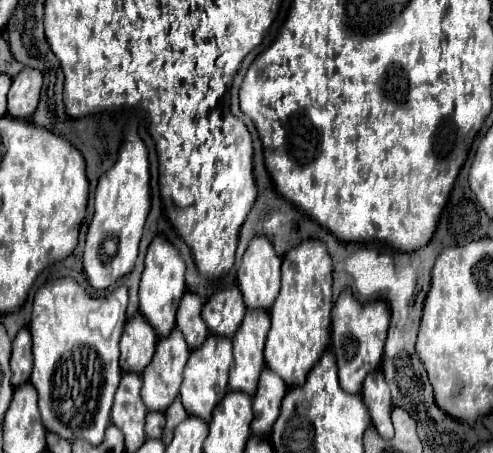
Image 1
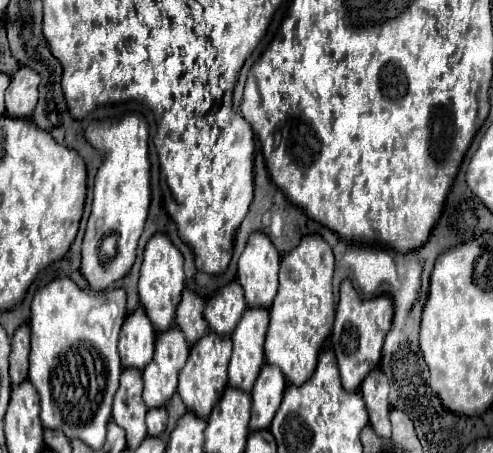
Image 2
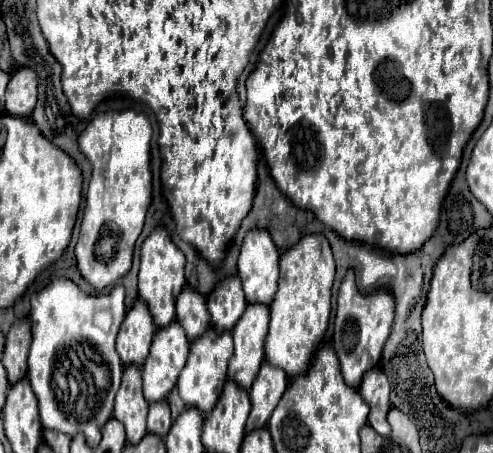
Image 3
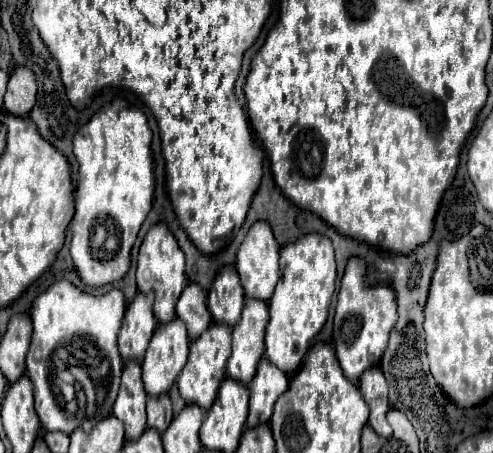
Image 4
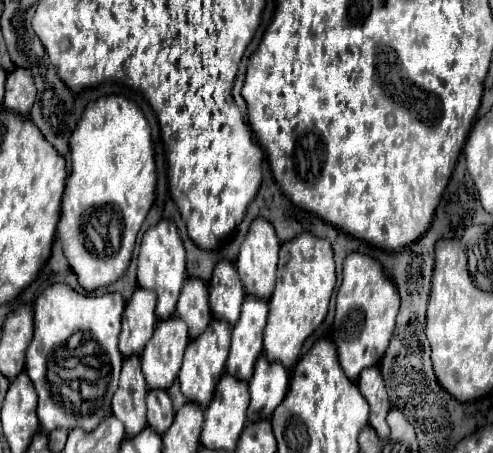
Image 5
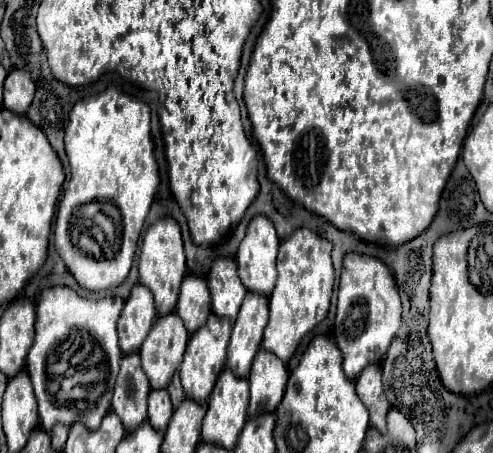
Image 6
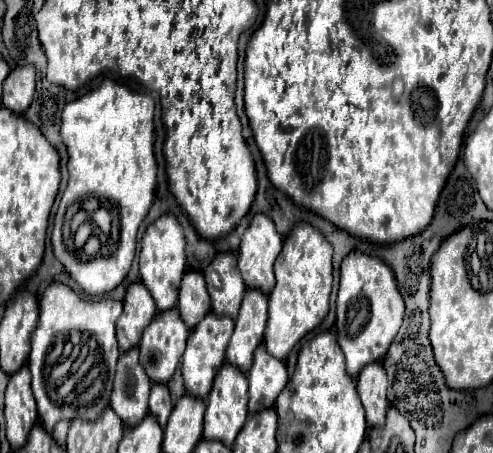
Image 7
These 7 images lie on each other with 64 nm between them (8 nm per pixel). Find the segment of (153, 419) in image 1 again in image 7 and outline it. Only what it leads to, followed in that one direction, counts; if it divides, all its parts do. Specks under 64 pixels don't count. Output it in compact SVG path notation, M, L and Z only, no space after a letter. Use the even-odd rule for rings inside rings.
M152 384L152 392L150 392L150 414L154 414L160 422L160 426L164 426L168 422L168 416L172 412L172 402L170 402L170 392L166 384Z

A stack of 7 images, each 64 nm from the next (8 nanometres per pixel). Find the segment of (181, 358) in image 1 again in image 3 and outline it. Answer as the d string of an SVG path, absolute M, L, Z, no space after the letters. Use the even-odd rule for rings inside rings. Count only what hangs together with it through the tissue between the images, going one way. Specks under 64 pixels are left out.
M180 322L168 324L168 328L158 328L152 340L152 352L142 366L144 378L144 398L148 402L164 400L174 388L180 370L186 364L190 342L184 336Z

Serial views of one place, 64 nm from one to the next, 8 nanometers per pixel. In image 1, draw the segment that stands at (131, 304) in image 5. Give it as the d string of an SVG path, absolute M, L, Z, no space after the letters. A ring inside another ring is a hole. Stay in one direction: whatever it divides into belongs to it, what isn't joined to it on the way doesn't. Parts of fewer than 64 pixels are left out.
M136 314L130 318L120 340L120 368L124 372L140 374L154 356L156 340L158 336L148 320L144 320L144 316Z

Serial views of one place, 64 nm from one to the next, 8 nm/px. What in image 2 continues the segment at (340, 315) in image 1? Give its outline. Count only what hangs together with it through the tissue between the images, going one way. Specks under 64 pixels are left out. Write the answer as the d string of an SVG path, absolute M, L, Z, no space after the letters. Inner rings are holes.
M344 280L340 286L340 302L336 308L336 318L334 318L334 330L332 330L332 348L340 366L340 376L342 376L342 386L346 390L358 390L364 376L380 364L380 352L384 338L390 330L394 316L394 304L388 296L376 296L372 300L362 300L354 286L352 280Z

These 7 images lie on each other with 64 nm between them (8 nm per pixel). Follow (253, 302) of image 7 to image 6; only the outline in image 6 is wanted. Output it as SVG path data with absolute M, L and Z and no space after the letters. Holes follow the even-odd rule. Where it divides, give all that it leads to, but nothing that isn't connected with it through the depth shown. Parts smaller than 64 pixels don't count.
M248 292L240 306L240 316L234 322L232 338L228 344L226 368L236 376L248 376L252 360L262 344L262 332L268 322L268 298Z

